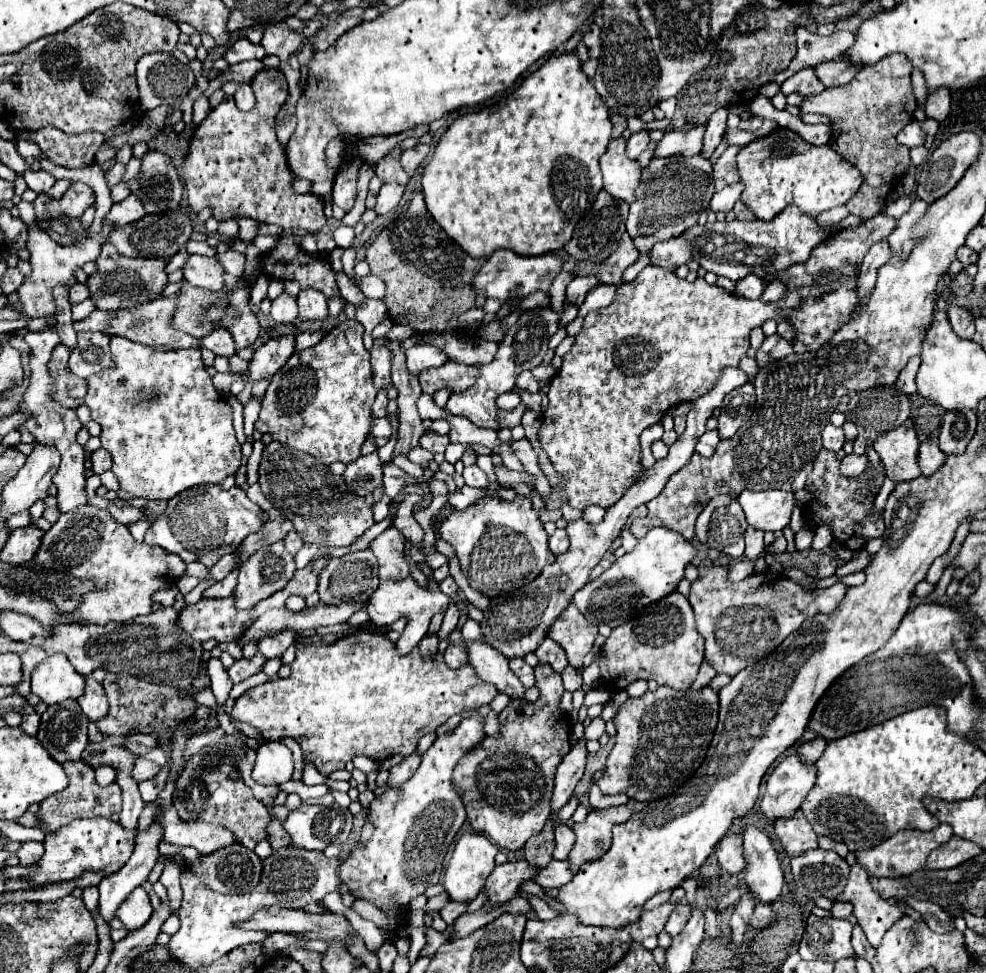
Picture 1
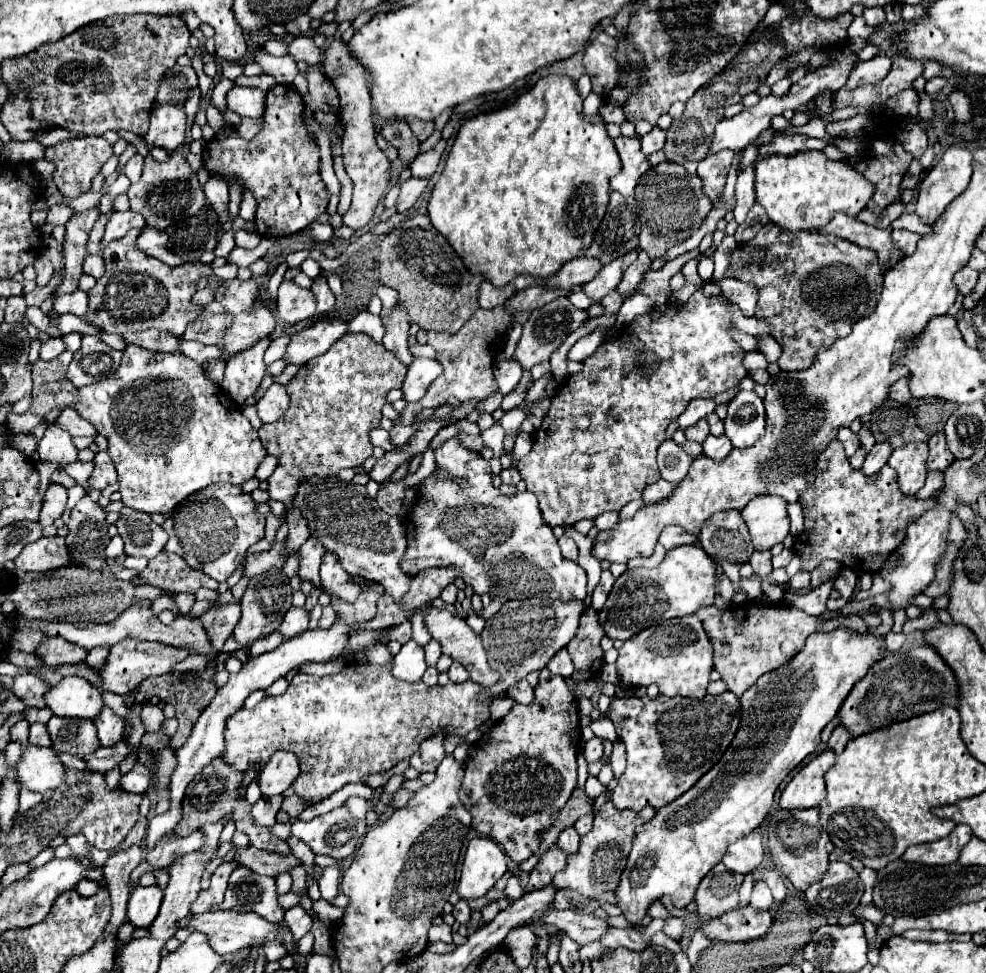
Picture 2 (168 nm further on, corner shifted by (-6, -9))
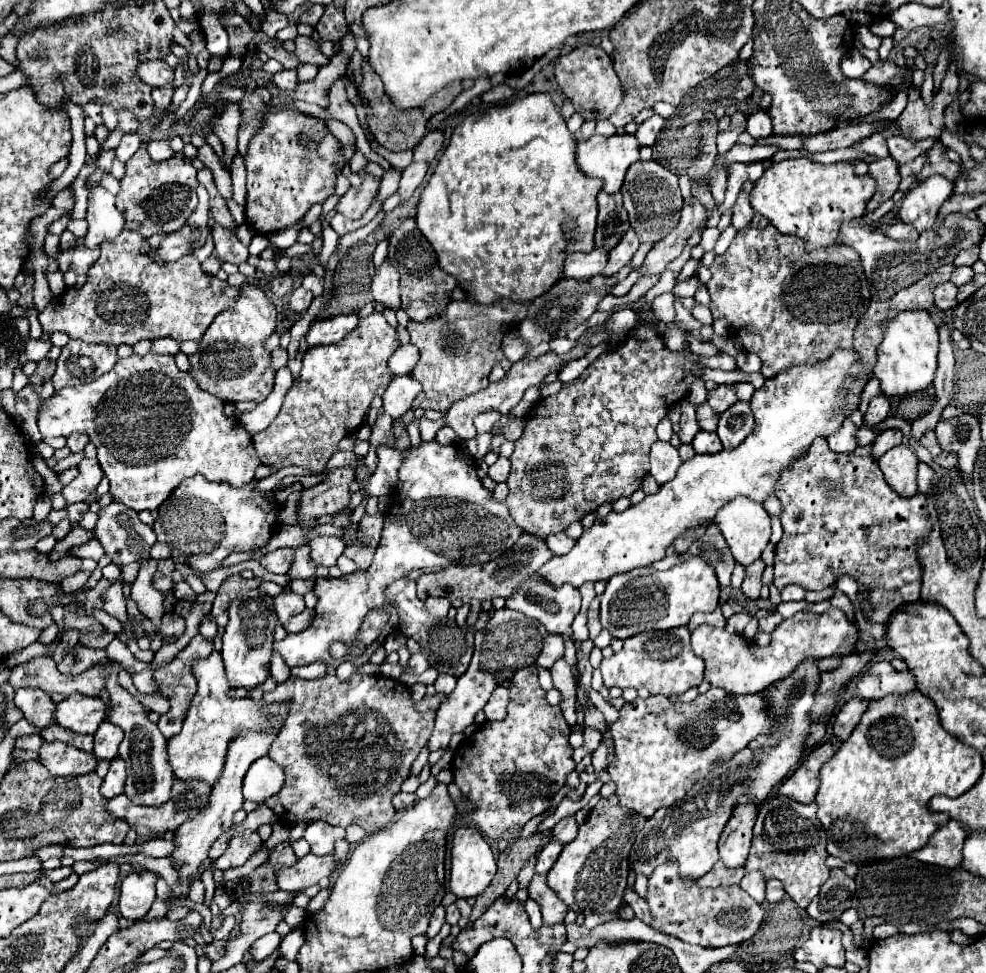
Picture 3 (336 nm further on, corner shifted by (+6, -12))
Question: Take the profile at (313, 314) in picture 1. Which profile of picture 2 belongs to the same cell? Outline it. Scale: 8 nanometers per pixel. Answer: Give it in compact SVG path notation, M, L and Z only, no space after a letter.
M323 274L317 276L317 278L313 280L311 290L313 290L315 298L317 298L317 310L319 310L319 312L327 312L327 310L333 308L333 304L335 304L335 296L333 296L333 292L329 290L327 280L325 280Z

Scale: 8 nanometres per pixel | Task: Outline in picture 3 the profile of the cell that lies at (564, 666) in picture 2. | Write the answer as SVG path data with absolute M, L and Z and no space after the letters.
M549 635L545 645L543 645L543 651L539 653L537 657L537 667L539 669L551 669L553 663L563 655L565 651L565 645L563 645L563 639L559 635Z

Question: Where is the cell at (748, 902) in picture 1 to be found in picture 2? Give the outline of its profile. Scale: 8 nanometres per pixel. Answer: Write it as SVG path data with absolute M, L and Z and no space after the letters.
M757 880L755 882L755 888L753 888L753 894L751 894L751 906L753 908L769 908L773 902L773 896L771 896L771 890L765 882Z

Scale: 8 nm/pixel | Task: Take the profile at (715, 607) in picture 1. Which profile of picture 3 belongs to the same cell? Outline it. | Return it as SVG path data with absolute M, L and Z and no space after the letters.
M829 607L825 613L797 613L785 619L771 633L771 643L755 647L741 633L729 633L727 629L701 625L691 633L691 647L695 655L705 661L705 679L711 687L721 687L735 695L755 695L769 689L779 679L785 679L803 659L823 659L833 655L839 647L857 643L857 627L847 619L844 612Z

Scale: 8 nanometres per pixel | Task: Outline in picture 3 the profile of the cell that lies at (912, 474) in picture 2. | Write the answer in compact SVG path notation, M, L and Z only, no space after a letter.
M899 445L887 451L883 457L877 459L885 481L897 491L901 497L911 497L917 493L917 455L909 445Z

